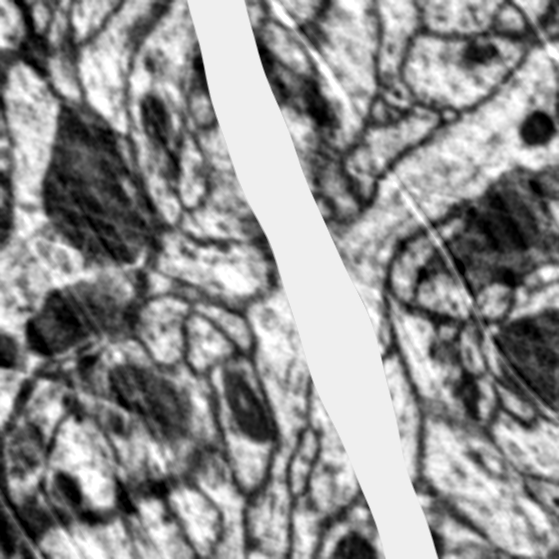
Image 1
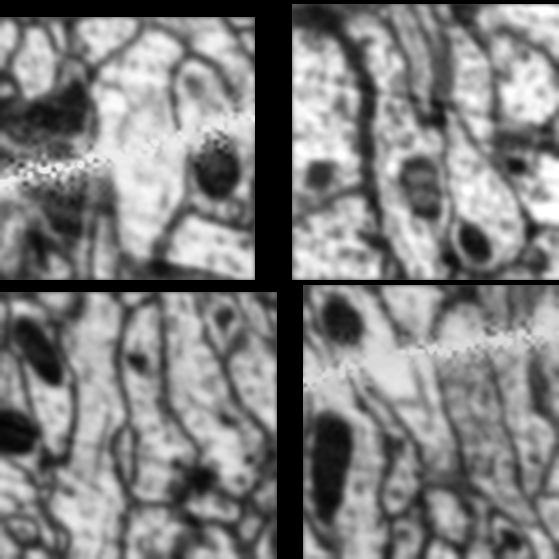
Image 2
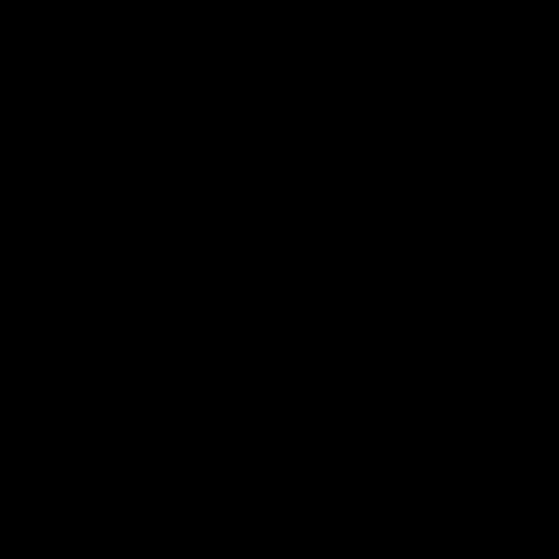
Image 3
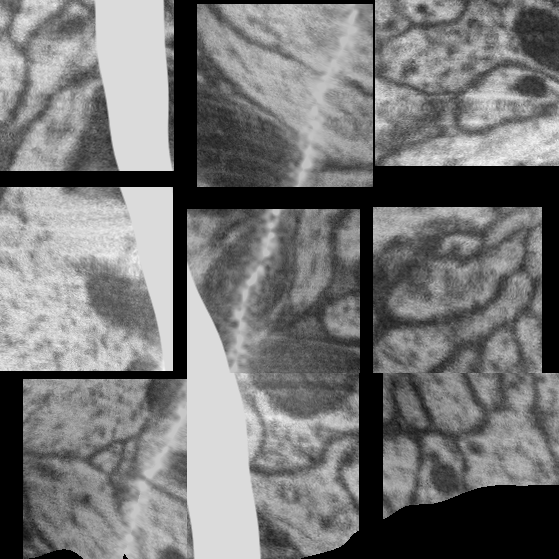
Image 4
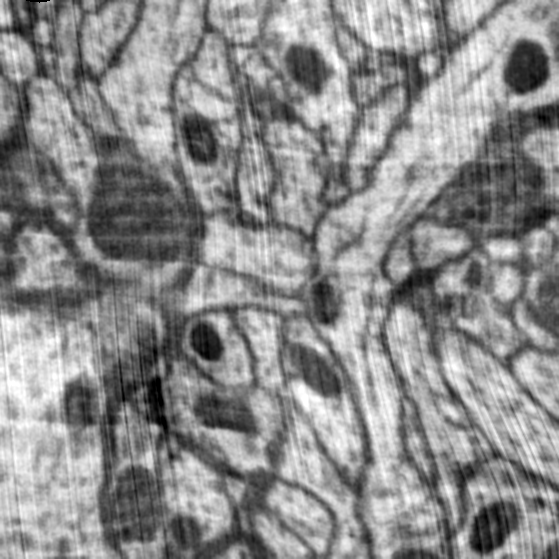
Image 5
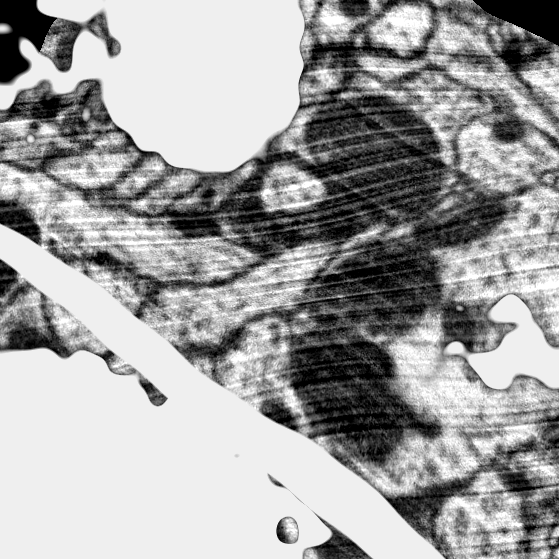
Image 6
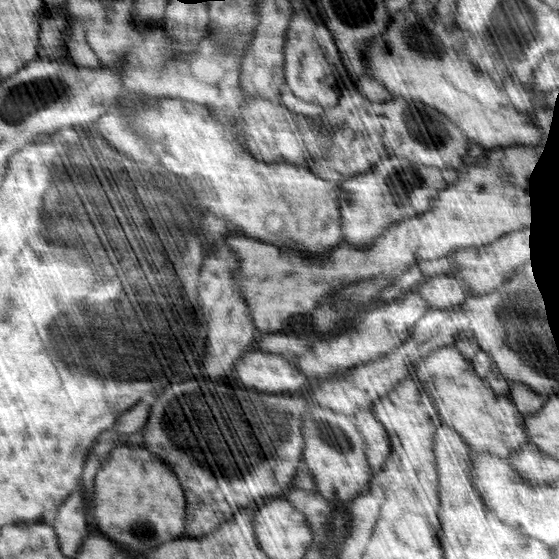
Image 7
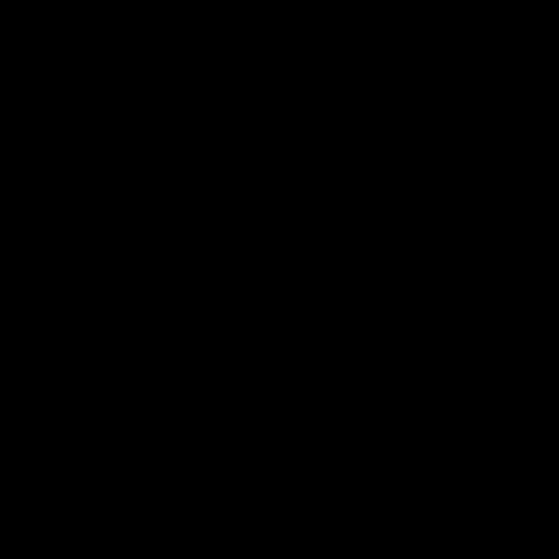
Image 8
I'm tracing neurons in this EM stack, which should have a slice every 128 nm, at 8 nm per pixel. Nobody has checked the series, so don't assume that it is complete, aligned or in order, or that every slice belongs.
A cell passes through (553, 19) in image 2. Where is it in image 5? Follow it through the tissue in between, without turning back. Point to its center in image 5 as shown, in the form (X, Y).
(264, 330)

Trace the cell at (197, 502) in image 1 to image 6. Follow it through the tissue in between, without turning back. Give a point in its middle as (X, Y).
(401, 32)

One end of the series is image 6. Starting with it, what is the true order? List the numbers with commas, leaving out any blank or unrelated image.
6, 4, 7, 1, 5, 2

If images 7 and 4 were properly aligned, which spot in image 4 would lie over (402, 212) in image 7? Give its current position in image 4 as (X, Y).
(523, 118)

